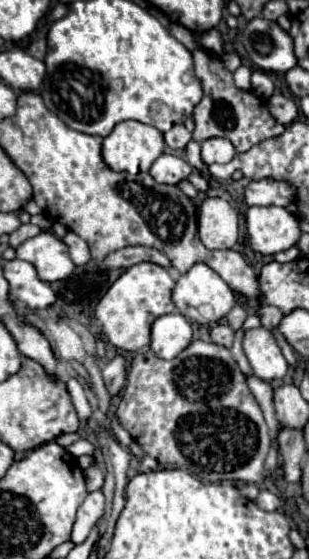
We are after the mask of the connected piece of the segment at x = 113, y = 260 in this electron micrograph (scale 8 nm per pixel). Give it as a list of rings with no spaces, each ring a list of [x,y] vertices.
[[[125,247],[125,249],[119,249],[115,253],[111,253],[103,263],[101,267],[107,267],[107,269],[117,269],[117,267],[123,267],[123,269],[129,269],[141,261],[149,261],[149,263],[155,263],[155,265],[161,265],[165,269],[171,269],[171,263],[169,259],[157,251],[157,249],[151,249],[151,247]]]

